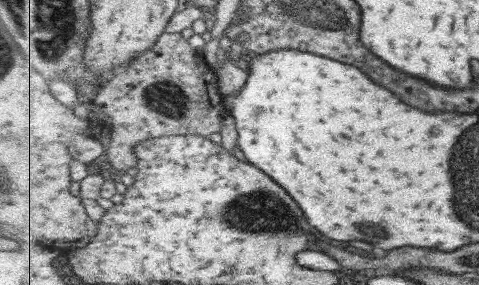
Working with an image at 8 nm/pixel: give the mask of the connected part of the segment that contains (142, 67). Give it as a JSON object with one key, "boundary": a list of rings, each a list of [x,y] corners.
{"boundary":[[[163,33],[159,37],[155,48],[133,60],[125,74],[117,76],[113,80],[107,80],[101,85],[98,94],[91,99],[97,106],[111,117],[111,144],[107,148],[107,156],[111,165],[116,170],[128,170],[137,166],[135,164],[134,147],[159,136],[168,137],[175,135],[201,135],[211,136],[213,132],[220,132],[221,122],[227,113],[224,95],[219,96],[218,76],[213,69],[203,60],[201,51],[195,50],[189,40],[183,38],[181,33]]]}

